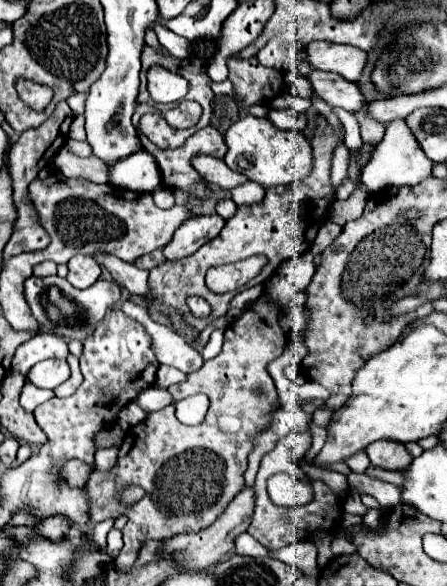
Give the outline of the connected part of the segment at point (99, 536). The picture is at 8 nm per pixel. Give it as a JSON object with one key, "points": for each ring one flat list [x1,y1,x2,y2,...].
{"points":[[107,519,107,521,95,525,95,529,93,529,93,543,95,543,97,551,105,551,105,547,107,547,105,539,107,539,107,533,109,533,111,527,113,527,113,519]]}

